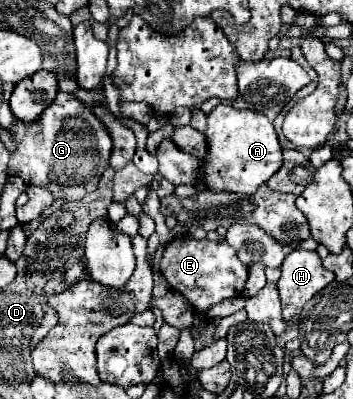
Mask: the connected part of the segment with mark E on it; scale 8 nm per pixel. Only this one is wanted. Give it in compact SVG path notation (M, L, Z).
M189 235L175 237L163 253L161 273L169 281L169 285L181 293L197 313L207 311L209 307L241 295L247 281L247 265L237 259L237 251L227 245L227 241L217 243L209 239L193 239Z

